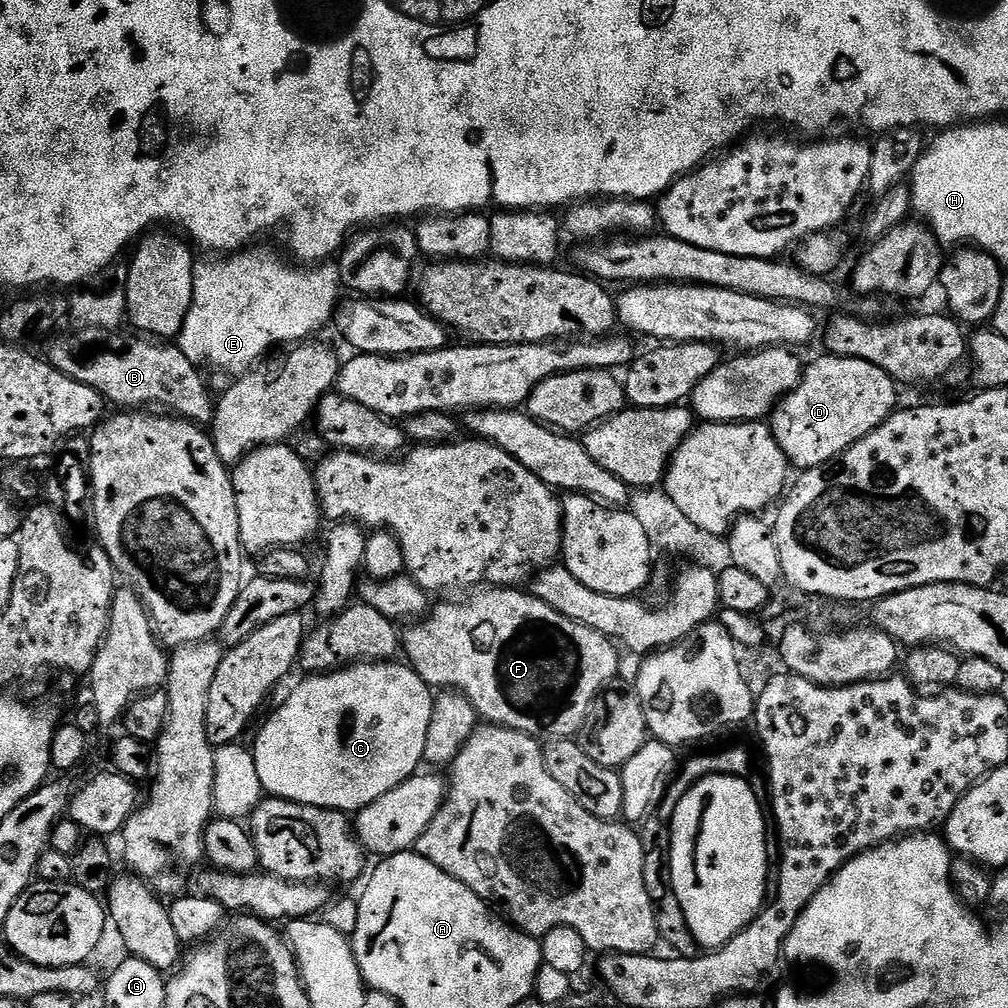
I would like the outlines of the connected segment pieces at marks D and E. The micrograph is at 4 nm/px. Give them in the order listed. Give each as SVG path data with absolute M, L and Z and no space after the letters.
M824 354L821 360L805 367L800 385L773 408L770 417L772 433L778 446L782 446L782 454L786 454L789 465L796 467L797 464L800 470L807 470L816 468L819 464L828 464L850 446L854 446L854 442L866 438L866 434L882 426L882 422L886 422L886 418L897 411L896 388L898 389L897 381L886 374L886 370L878 370L878 366L870 362Z
M249 247L247 250L241 250L235 254L225 255L223 258L208 258L208 261L197 263L196 277L194 278L194 298L190 306L190 314L186 314L186 322L182 326L178 337L178 346L190 362L198 366L209 364L212 368L217 368L220 372L244 372L247 368L252 368L271 348L276 348L279 344L288 344L287 346L296 346L301 342L307 341L315 332L323 330L327 324L333 323L334 317L338 311L338 305L341 303L342 285L340 282L340 269L335 263L324 262L319 266L297 266L295 263L287 264L276 252L271 252L268 248Z

